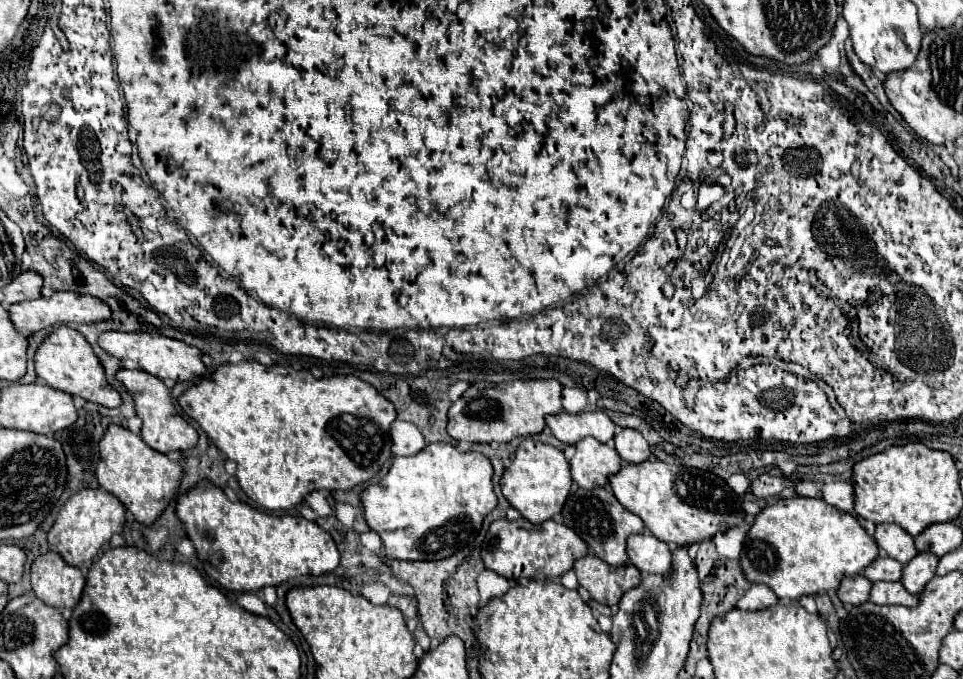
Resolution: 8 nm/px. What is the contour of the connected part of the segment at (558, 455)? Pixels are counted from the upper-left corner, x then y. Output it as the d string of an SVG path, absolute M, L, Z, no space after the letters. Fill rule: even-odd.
M526 438L520 442L512 466L506 468L500 484L502 494L512 504L512 508L516 508L532 524L542 524L558 516L562 512L562 506L566 504L566 498L570 496L572 486L570 462L564 458L562 450Z

